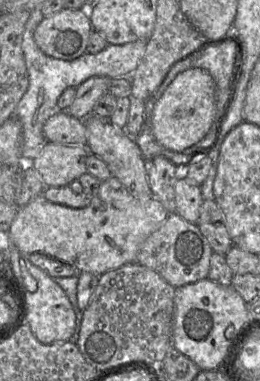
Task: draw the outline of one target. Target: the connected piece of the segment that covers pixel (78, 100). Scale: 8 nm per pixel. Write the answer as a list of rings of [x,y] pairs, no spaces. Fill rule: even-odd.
[[[94,76],[86,81],[84,81],[82,84],[80,84],[76,88],[76,96],[70,105],[70,107],[67,110],[61,110],[61,111],[67,111],[70,115],[78,118],[78,119],[86,119],[88,116],[92,114],[93,108],[97,101],[108,92],[108,86],[109,86],[109,78],[103,77],[103,76]]]

